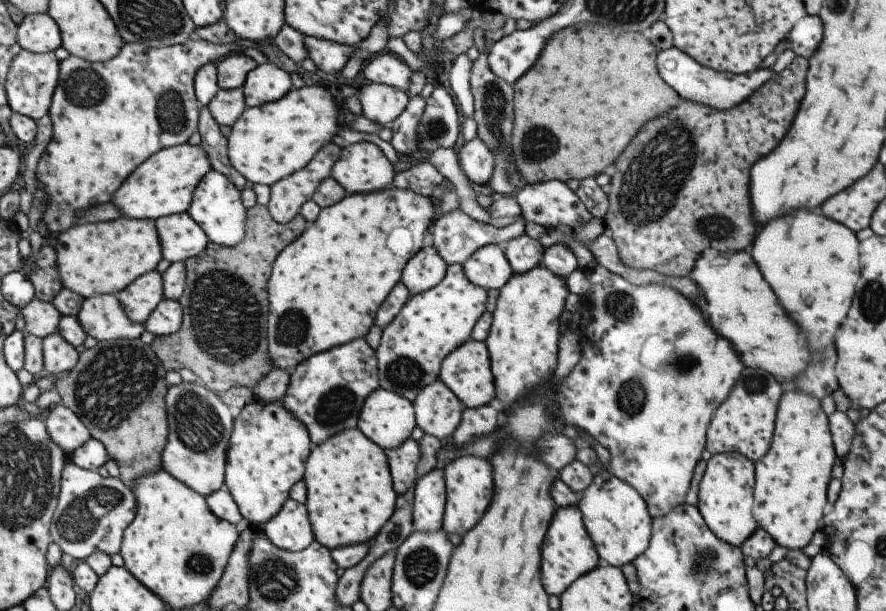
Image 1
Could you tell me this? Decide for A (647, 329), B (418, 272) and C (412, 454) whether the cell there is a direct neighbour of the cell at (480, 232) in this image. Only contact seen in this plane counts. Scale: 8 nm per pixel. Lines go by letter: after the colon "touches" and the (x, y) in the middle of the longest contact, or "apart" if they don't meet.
A: apart
B: touches (439, 255)
C: apart

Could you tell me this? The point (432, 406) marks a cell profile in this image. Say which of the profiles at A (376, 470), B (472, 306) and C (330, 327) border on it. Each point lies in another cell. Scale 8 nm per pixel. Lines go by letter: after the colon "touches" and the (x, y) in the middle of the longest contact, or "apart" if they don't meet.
A: apart
B: touches (421, 388)
C: apart

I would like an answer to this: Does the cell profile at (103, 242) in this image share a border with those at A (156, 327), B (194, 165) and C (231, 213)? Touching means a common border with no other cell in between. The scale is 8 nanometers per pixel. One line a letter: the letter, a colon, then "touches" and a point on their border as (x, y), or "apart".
A: apart
B: touches (138, 218)
C: apart

